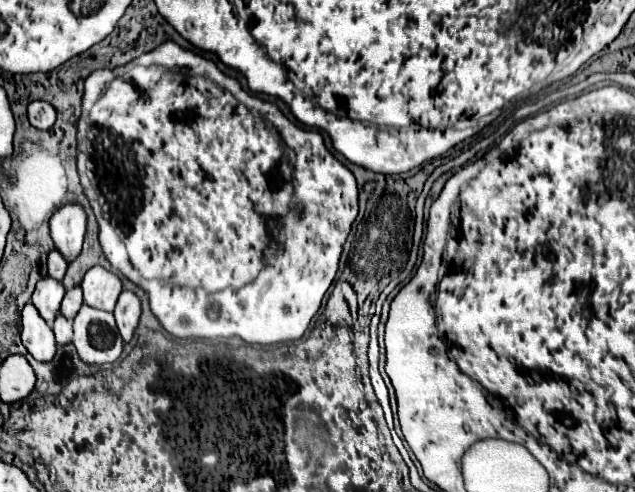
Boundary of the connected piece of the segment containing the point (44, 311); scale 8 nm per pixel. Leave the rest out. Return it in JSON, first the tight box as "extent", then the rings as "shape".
{"extent":[30,277,66,325],"shape":[[[44,277],[42,281],[38,281],[38,285],[36,285],[30,301],[34,303],[36,311],[40,313],[40,317],[42,317],[48,325],[54,323],[64,293],[66,293],[66,289],[64,289],[62,283],[56,281],[56,279]]]}

